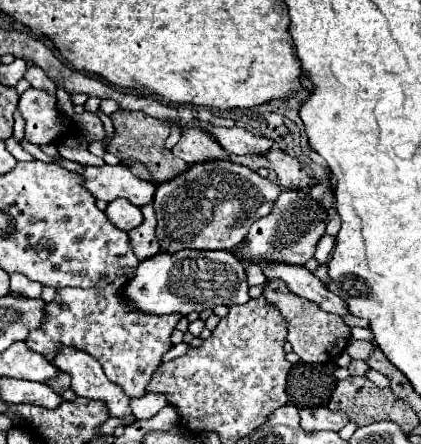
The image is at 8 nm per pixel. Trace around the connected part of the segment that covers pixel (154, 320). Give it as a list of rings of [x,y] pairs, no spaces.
[[[128,277],[116,279],[104,289],[58,289],[56,299],[46,303],[46,321],[40,329],[30,331],[26,343],[32,351],[46,355],[50,361],[56,355],[58,345],[78,347],[88,351],[102,367],[110,381],[116,381],[128,397],[146,395],[152,373],[162,363],[162,355],[172,347],[170,333],[182,315],[146,315],[130,311],[120,303],[120,287]]]

